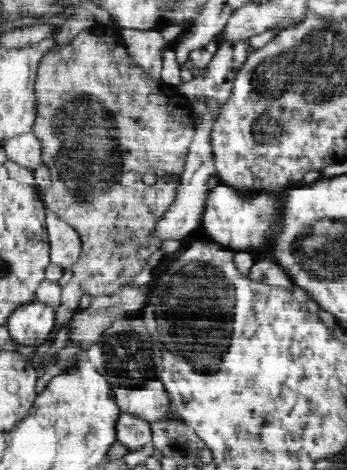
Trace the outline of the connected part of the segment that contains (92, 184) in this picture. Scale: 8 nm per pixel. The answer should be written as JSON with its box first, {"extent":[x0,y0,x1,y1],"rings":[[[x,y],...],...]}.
{"extent":[32,31,195,338],"rings":[[[82,31],[76,34],[68,44],[58,46],[56,43],[48,52],[42,56],[42,60],[38,63],[35,87],[35,109],[34,122],[32,122],[32,135],[38,139],[41,146],[41,159],[46,168],[50,171],[52,186],[46,191],[43,203],[48,212],[57,214],[64,222],[73,226],[83,241],[83,249],[78,262],[72,266],[73,277],[63,288],[63,299],[60,308],[55,310],[55,322],[49,338],[55,338],[56,332],[60,332],[62,326],[67,326],[69,316],[78,310],[80,297],[83,294],[90,294],[93,297],[98,295],[111,295],[118,292],[120,288],[126,284],[130,284],[132,277],[138,274],[146,265],[146,258],[159,248],[156,241],[151,240],[147,236],[148,231],[154,226],[154,222],[158,222],[158,218],[162,218],[167,206],[174,200],[175,190],[180,188],[180,176],[183,173],[189,146],[192,144],[195,122],[193,116],[192,102],[188,97],[182,95],[178,88],[164,82],[162,78],[152,78],[129,54],[126,50],[123,38],[118,36],[118,40],[114,43],[111,37],[104,34],[96,34],[94,32]]]}

